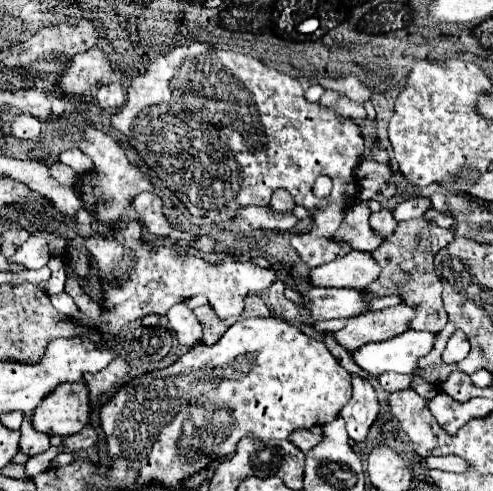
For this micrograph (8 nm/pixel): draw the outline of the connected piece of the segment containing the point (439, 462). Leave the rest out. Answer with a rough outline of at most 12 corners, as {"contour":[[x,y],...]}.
{"contour":[[430,456],[429,469],[461,473],[469,468],[459,456]]}

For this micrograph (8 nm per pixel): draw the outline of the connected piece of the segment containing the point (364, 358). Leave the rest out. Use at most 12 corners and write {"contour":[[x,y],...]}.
{"contour":[[402,332],[370,342],[352,360],[372,376],[412,376],[422,396],[438,390],[418,376],[418,358],[434,346],[432,332]]}

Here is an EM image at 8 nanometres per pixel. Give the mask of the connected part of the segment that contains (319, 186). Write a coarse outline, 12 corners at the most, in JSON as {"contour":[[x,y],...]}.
{"contour":[[320,176],[314,184],[314,196],[326,198],[332,190],[332,180]]}

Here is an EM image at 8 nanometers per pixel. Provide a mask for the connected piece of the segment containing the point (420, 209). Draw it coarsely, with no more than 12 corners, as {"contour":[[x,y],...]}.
{"contour":[[406,196],[392,210],[394,220],[424,218],[428,198]]}

